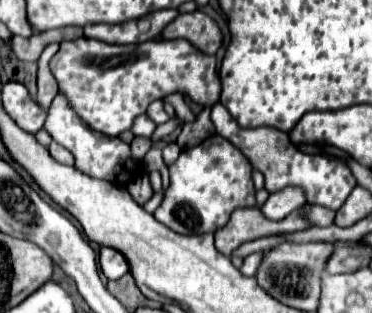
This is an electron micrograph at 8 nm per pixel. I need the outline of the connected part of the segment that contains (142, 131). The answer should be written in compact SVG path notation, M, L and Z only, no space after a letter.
M141 114L141 116L137 118L137 122L133 122L133 128L131 128L133 134L145 136L145 138L151 138L153 130L155 130L155 124L153 124L145 114Z

